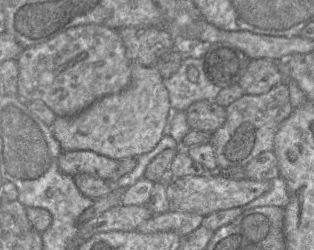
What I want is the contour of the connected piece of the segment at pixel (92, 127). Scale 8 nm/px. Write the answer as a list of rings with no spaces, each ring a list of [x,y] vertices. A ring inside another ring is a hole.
[[[132,65],[131,82],[125,89],[101,97],[74,116],[56,116],[50,128],[63,151],[90,150],[120,161],[129,157],[138,158],[157,145],[162,136],[168,133],[169,110],[168,91],[163,85],[163,78],[159,72],[153,66]]]

